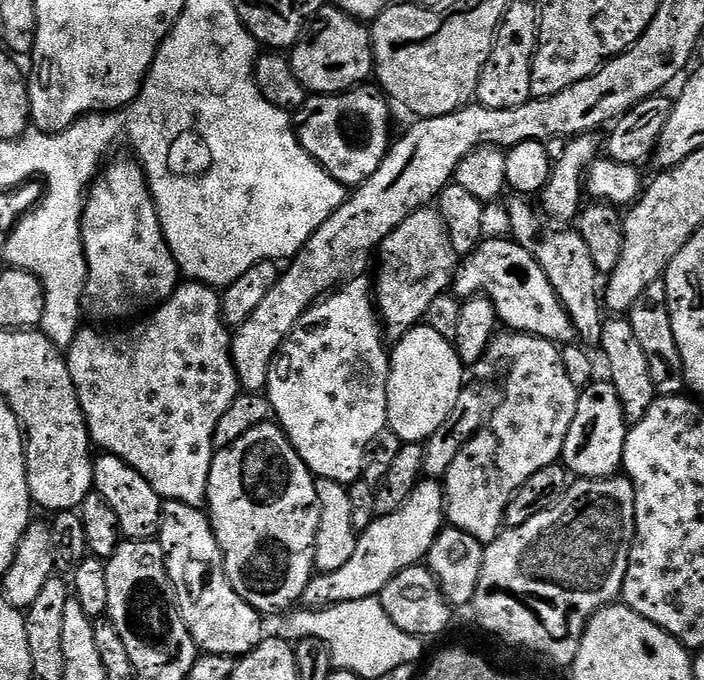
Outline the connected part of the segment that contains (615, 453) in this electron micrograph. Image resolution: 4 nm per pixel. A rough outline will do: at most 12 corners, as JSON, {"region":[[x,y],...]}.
{"region":[[611,382],[580,393],[562,463],[576,478],[621,471],[630,421]]}

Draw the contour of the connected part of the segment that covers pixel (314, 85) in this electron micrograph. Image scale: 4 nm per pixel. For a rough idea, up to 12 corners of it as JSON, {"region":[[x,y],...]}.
{"region":[[321,7],[290,49],[312,94],[347,92],[374,72],[372,33]]}

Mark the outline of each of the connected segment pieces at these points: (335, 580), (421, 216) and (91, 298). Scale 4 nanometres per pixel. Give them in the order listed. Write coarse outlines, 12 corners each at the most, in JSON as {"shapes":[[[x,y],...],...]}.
{"shapes":[[[424,478],[363,525],[308,606],[371,600],[427,557],[446,527],[444,485]],[[439,207],[380,243],[378,315],[392,338],[453,287]],[[110,164],[80,219],[100,320],[182,280],[143,167]]]}

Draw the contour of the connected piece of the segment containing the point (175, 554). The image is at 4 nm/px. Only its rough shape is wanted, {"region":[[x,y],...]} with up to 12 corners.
{"region":[[167,501],[158,539],[192,599],[197,641],[243,654],[266,636],[224,566],[209,513]]}

